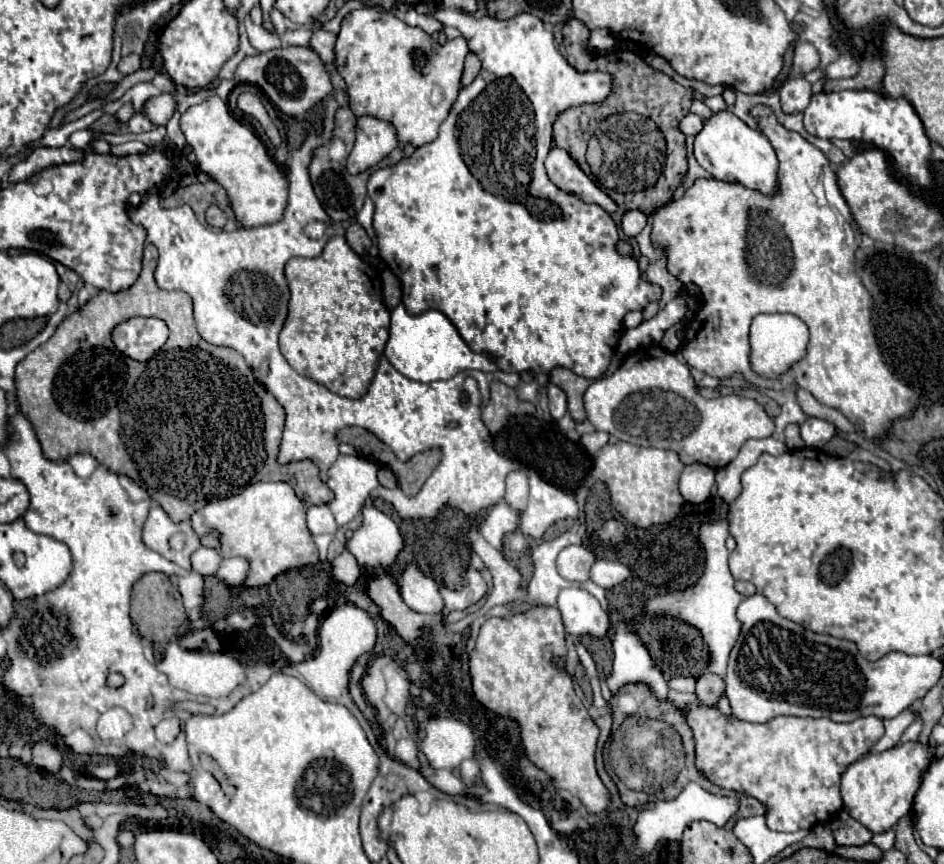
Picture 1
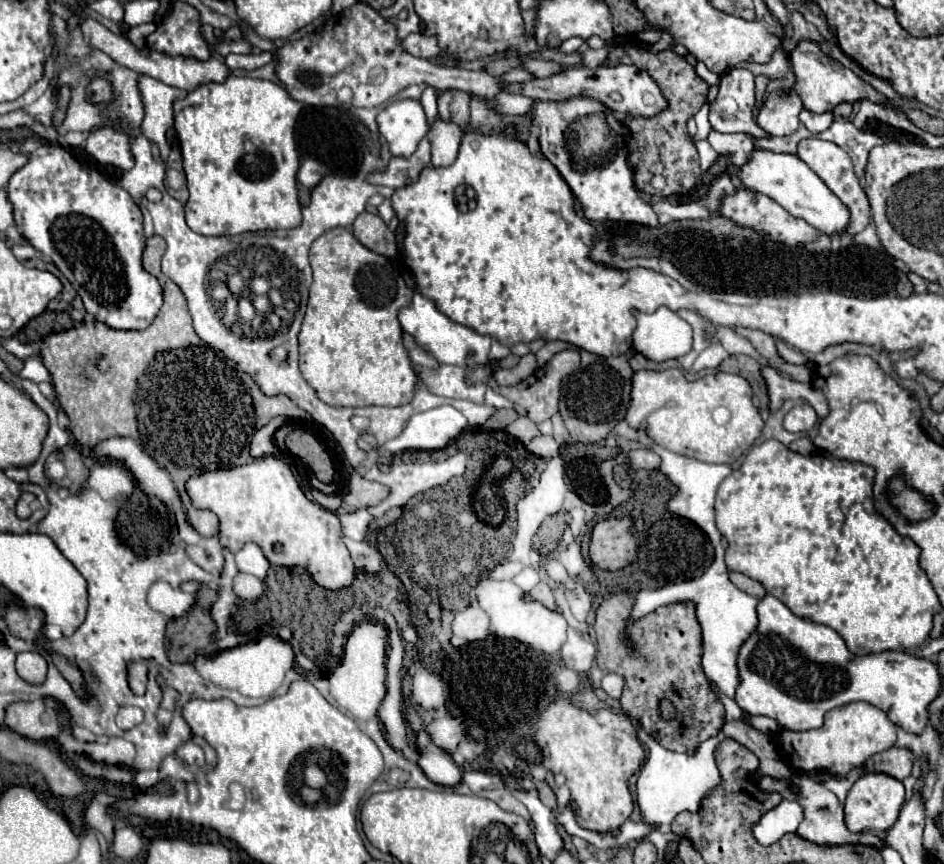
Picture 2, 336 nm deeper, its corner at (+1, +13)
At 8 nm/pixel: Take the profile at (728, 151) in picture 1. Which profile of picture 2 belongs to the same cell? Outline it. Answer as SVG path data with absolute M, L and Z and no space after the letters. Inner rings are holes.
M755 149L751 153L751 161L739 169L739 177L749 189L771 197L793 217L805 219L821 233L829 237L849 235L849 207L845 207L845 203L841 203L841 199L837 199L835 193L797 155L779 155L773 151Z

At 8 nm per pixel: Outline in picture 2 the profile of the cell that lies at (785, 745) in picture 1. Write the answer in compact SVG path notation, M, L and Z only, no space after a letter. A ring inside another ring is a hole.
M849 703L845 707L837 707L827 713L825 725L811 731L789 731L783 729L775 741L779 743L779 751L785 755L785 761L797 771L819 771L825 769L835 775L847 775L851 769L859 767L863 761L873 757L875 753L887 751L895 745L897 727L887 719L887 715L869 705L869 703Z

